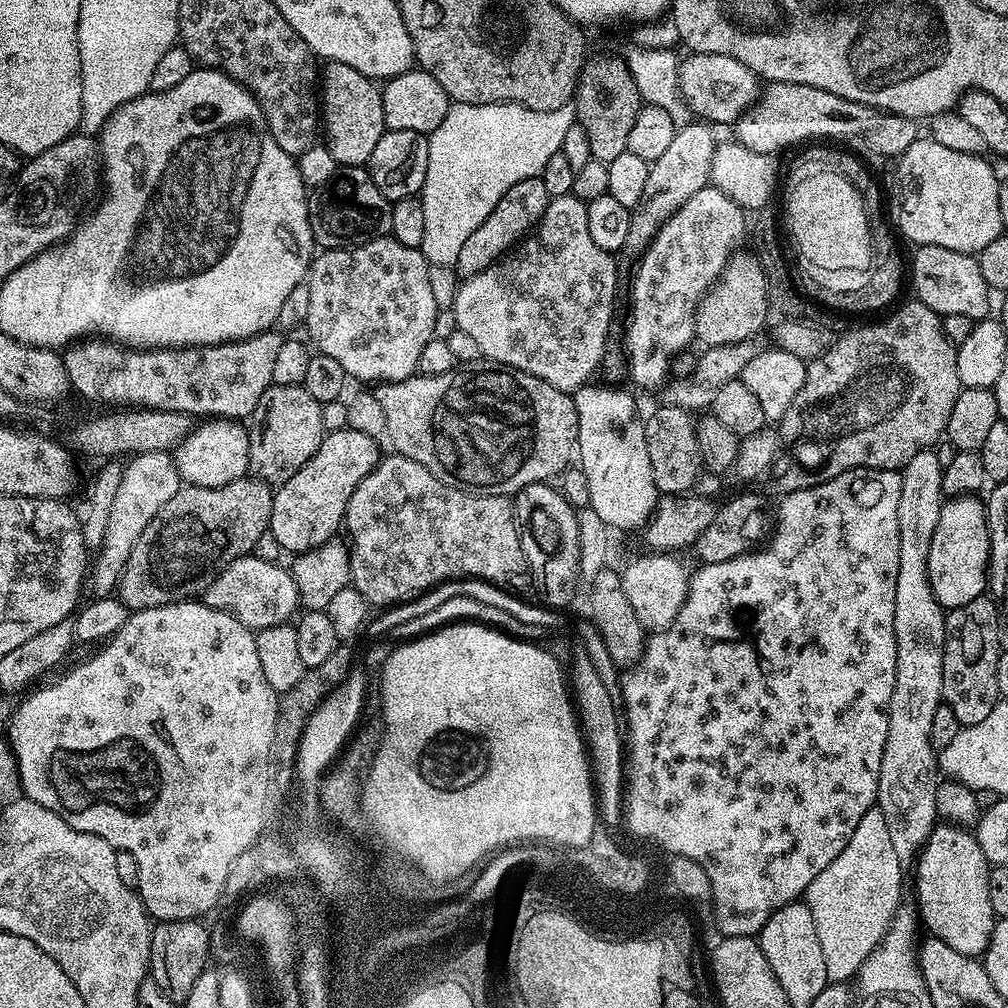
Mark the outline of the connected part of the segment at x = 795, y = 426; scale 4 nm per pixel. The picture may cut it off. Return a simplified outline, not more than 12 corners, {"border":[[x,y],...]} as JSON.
{"border":[[915,298],[837,335],[778,421],[817,472],[903,469],[945,435],[957,345]]}

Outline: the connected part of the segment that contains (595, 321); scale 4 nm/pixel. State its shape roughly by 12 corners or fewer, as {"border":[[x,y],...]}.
{"border":[[587,203],[461,283],[485,361],[569,394],[601,371],[617,257]]}

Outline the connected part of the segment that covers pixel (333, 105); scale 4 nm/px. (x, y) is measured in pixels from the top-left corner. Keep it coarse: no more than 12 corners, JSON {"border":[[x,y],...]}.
{"border":[[325,63],[318,112],[337,165],[367,165],[385,132],[381,89]]}

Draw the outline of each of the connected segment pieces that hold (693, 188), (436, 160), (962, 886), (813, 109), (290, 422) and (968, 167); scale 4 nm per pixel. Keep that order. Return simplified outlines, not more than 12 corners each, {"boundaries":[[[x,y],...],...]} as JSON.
{"boundaries":[[[676,129],[651,161],[623,255],[639,257],[665,221],[709,187],[718,137]],[[453,103],[428,136],[420,251],[455,265],[539,176],[575,103]],[[937,823],[915,861],[923,927],[980,958],[998,919],[975,831]],[[769,83],[736,121],[737,143],[773,155],[803,140],[864,138],[877,109]],[[269,383],[250,417],[250,472],[279,486],[318,450],[323,405]],[[917,138],[894,224],[978,254],[1004,232],[984,156]]]}

